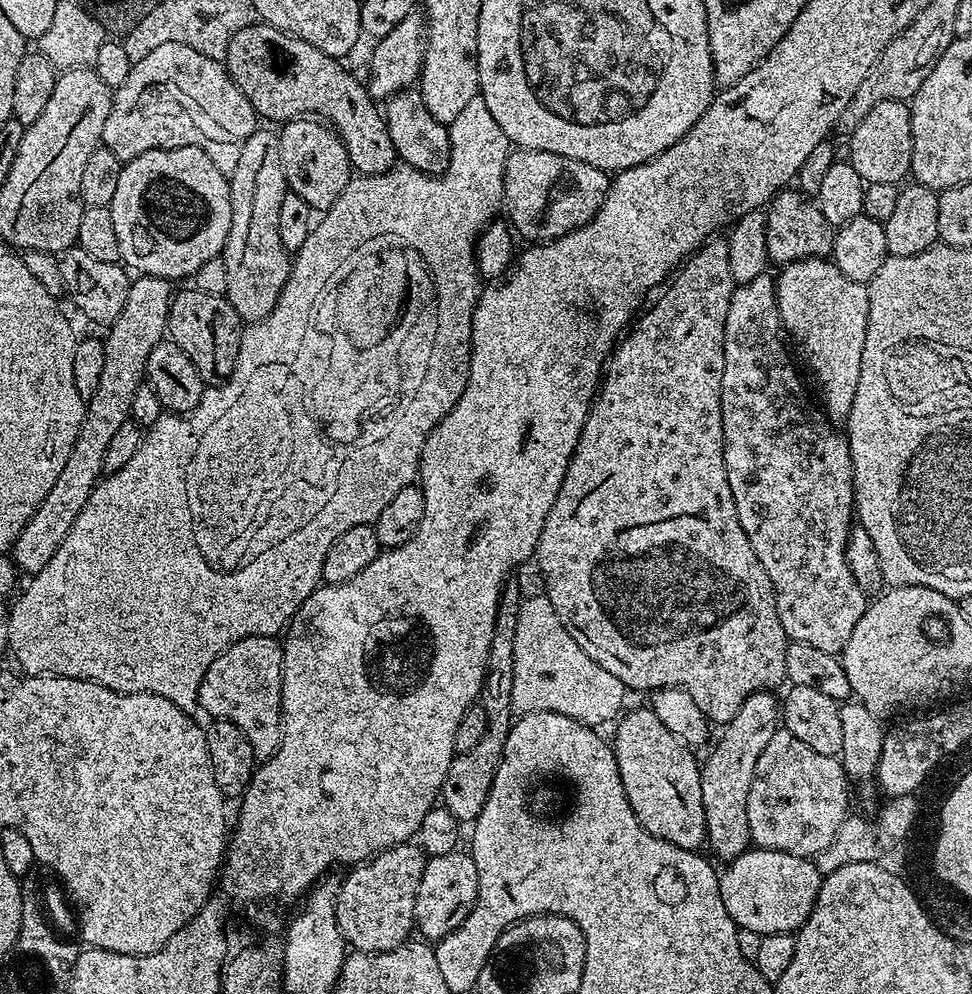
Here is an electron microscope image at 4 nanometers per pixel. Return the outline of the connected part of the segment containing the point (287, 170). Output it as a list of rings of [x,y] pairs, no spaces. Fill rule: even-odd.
[[[293,118],[279,129],[280,157],[284,178],[291,191],[302,194],[313,210],[326,210],[346,190],[354,169],[348,157],[348,147],[339,132],[320,118]]]

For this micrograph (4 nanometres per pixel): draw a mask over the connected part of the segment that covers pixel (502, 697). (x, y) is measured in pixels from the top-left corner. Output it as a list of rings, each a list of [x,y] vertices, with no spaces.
[[[513,586],[505,587],[500,605],[496,611],[494,622],[494,638],[490,642],[490,654],[486,662],[484,688],[480,691],[479,703],[484,705],[486,714],[486,730],[474,746],[465,752],[456,752],[450,762],[450,770],[446,774],[446,782],[442,793],[442,804],[461,822],[475,822],[482,814],[482,806],[486,806],[486,798],[490,794],[490,786],[494,782],[494,774],[498,770],[498,762],[502,762],[502,750],[506,746],[508,731],[514,723],[512,695],[514,694],[514,630],[518,626],[518,610],[522,603],[522,595]]]

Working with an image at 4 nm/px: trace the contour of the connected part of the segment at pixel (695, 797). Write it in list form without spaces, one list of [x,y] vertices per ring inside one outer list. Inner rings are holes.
[[[651,707],[625,711],[615,725],[616,737],[611,737],[612,752],[616,755],[618,772],[626,790],[626,796],[638,822],[649,832],[679,848],[699,849],[705,843],[706,810],[702,802],[702,782],[700,781],[701,761],[696,761],[693,749],[682,738],[678,738],[662,724],[658,714]]]

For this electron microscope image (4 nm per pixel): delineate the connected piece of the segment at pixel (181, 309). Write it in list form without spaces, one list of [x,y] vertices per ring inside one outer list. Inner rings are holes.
[[[198,286],[180,289],[173,295],[168,311],[167,333],[176,344],[182,346],[189,358],[206,378],[225,379],[232,376],[238,350],[241,346],[244,321],[237,308],[223,293],[208,292]]]

